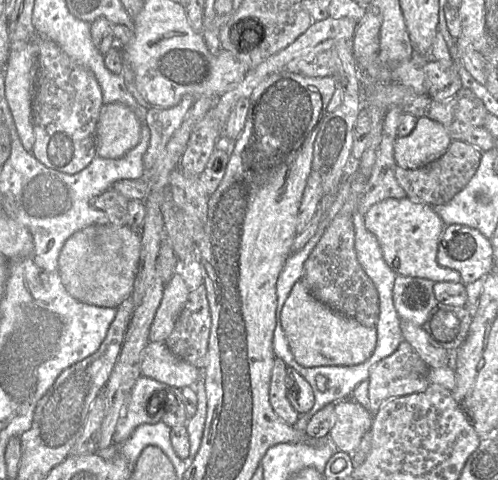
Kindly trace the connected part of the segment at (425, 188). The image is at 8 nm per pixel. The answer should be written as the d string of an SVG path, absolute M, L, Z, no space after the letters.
M452 140L447 151L437 160L417 169L395 168L395 177L413 202L432 207L449 202L473 177L480 164L482 151L464 140Z

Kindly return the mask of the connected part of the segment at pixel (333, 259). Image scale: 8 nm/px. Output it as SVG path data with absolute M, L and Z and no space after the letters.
M339 212L332 218L320 240L304 263L301 280L309 292L336 313L367 327L376 327L379 294L359 263L355 251L354 212Z

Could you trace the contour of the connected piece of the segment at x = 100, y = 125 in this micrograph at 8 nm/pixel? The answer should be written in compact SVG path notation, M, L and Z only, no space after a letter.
M110 103L101 107L96 126L97 156L121 158L139 143L140 136L141 124L126 105Z

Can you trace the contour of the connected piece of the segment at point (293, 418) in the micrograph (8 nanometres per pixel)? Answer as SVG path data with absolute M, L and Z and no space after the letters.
M275 358L270 382L269 400L276 415L287 424L293 426L298 421L300 414L295 410L287 397L286 369L286 363L280 358Z

